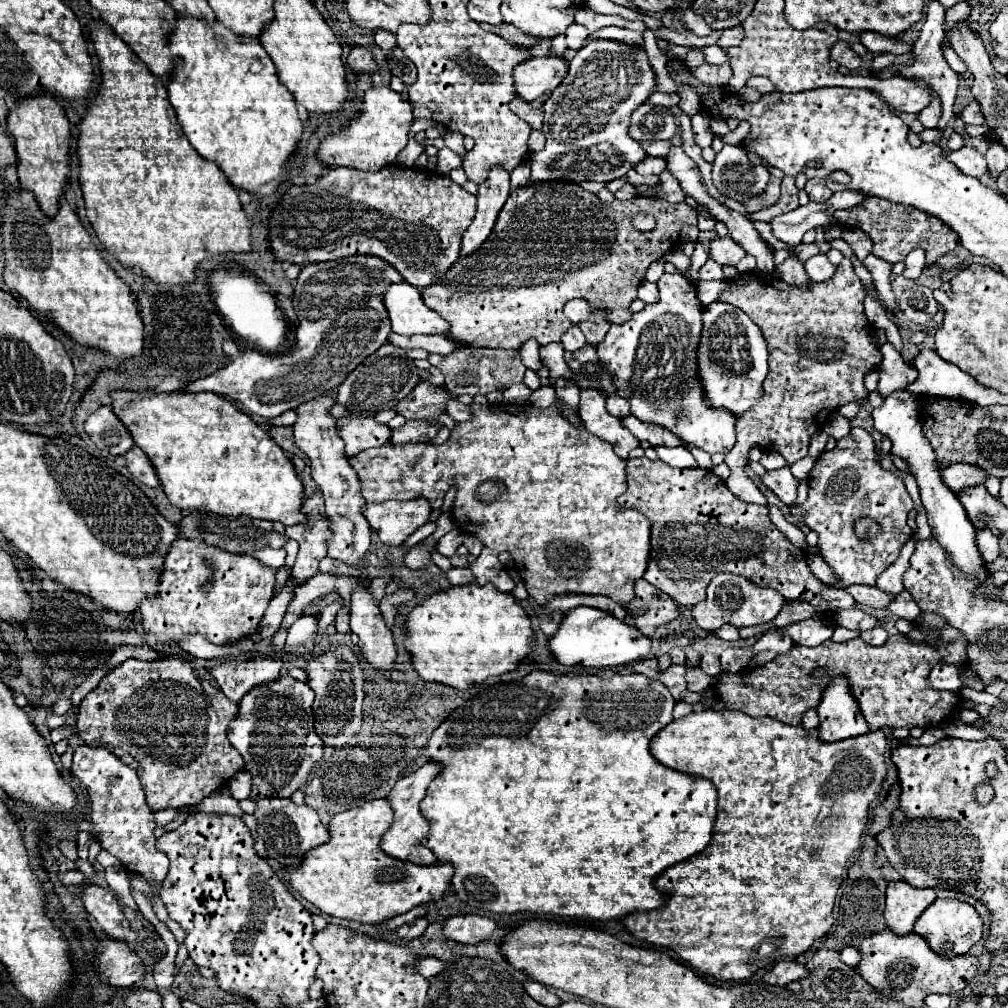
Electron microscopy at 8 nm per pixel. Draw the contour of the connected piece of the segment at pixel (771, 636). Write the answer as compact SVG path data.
M772 628L772 630L768 630L756 644L752 644L750 650L754 650L756 654L758 654L758 652L764 652L764 650L772 650L772 652L776 652L776 654L784 654L784 652L788 652L792 646L793 642L790 636L784 633L782 628Z

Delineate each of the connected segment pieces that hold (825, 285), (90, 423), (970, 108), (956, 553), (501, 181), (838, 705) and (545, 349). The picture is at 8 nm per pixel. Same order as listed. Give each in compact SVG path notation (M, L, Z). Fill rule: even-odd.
M842 260L836 274L824 282L810 282L808 288L796 288L782 282L776 274L740 274L732 280L726 280L730 288L722 292L716 300L728 302L742 312L746 312L752 322L762 330L762 336L768 344L768 364L770 372L764 380L764 394L756 406L742 412L736 420L736 446L728 454L726 464L732 472L744 472L744 458L748 452L758 446L762 450L772 450L788 458L790 464L808 454L810 438L822 430L828 416L848 402L858 402L868 398L864 388L864 376L878 368L882 362L880 348L872 342L872 326L864 314L864 286L856 276L852 262Z
M100 406L94 414L90 414L84 422L84 430L98 448L108 450L114 456L122 456L134 446L130 440L132 436L116 414L112 414L110 406Z
M976 100L968 102L968 104L960 110L958 116L960 116L966 124L982 124L982 122L984 122L984 116L980 114L980 106L978 106Z
M896 390L890 396L886 396L878 408L874 408L872 418L874 418L874 428L892 442L890 454L902 458L908 466L908 472L916 478L922 504L928 512L928 522L932 526L932 536L936 536L936 540L952 556L954 564L960 570L966 570L966 574L976 574L980 570L986 570L984 560L976 548L976 530L968 522L966 510L962 508L956 494L942 482L942 474L936 468L936 454L932 452L928 438L922 434L924 418L920 418L918 396L914 392L908 392L908 390Z
M494 166L488 172L488 178L478 184L476 194L478 210L470 228L464 232L460 256L468 256L472 254L472 250L478 250L478 246L490 236L498 212L502 210L508 196L510 196L510 174L502 166Z
M834 678L824 690L822 702L818 706L818 738L822 742L838 742L866 734L870 730L846 686L846 678Z
M560 342L542 346L540 348L540 358L542 358L542 364L550 370L550 384L552 386L556 384L558 378L566 378L566 380L574 382L574 372L564 362L564 346Z

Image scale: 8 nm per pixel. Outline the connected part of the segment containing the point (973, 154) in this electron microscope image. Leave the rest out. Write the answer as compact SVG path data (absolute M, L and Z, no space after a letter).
M962 146L962 148L956 150L956 152L944 152L944 158L946 158L948 162L952 162L952 164L954 164L962 174L966 174L966 176L980 178L980 176L988 174L986 160L984 160L984 156L982 156L976 148Z

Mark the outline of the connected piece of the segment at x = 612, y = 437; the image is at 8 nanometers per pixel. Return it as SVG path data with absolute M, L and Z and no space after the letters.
M586 388L580 390L580 406L578 406L578 416L582 418L586 430L614 446L614 452L618 458L626 460L628 452L632 448L638 448L640 442L636 436L632 436L630 430L620 426L620 420L610 416L606 412L606 398L598 390Z

